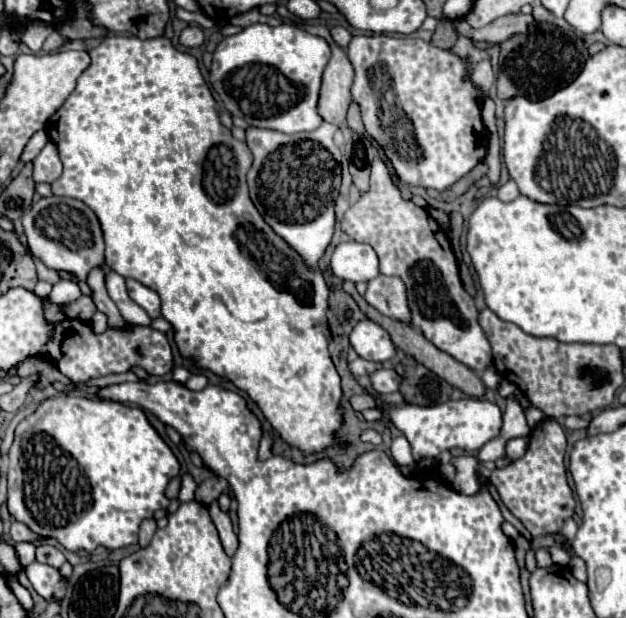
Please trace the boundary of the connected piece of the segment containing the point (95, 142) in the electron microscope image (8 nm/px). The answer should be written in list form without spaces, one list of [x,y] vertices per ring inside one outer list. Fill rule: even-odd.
[[[106,37],[98,47],[90,49],[90,65],[78,77],[76,89],[64,101],[64,105],[50,117],[46,131],[50,139],[58,145],[60,159],[64,163],[64,173],[52,183],[52,193],[62,197],[72,197],[84,201],[98,217],[102,233],[104,233],[104,263],[120,273],[122,277],[130,277],[140,281],[142,285],[154,289],[162,299],[162,317],[174,329],[174,343],[182,357],[194,359],[198,369],[212,371],[218,377],[228,379],[240,391],[248,393],[248,397],[262,409],[264,419],[270,423],[274,433],[290,447],[300,449],[306,455],[322,453],[328,447],[342,445],[336,441],[336,431],[344,425],[344,411],[340,405],[342,399],[342,379],[330,359],[328,351],[328,297],[330,285],[324,279],[320,269],[306,267],[302,257],[280,237],[272,231],[272,227],[262,219],[256,211],[254,203],[248,195],[246,173],[252,163],[250,149],[244,141],[232,137],[230,129],[226,129],[218,113],[214,109],[214,97],[198,69],[198,61],[182,51],[176,51],[170,39],[154,37],[154,39],[138,39],[138,37]]]

